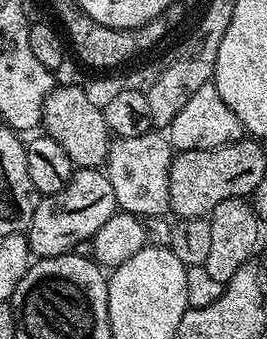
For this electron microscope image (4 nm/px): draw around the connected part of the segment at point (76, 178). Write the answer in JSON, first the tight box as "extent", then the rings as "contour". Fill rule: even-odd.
{"extent":[28,168,117,258],"contour":[[[79,168],[62,190],[39,199],[28,229],[31,253],[38,258],[73,253],[81,240],[89,241],[94,237],[96,230],[100,230],[117,211],[116,194],[112,194],[112,182],[108,182],[105,171]]]}

